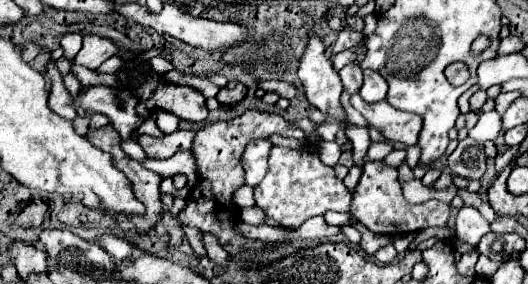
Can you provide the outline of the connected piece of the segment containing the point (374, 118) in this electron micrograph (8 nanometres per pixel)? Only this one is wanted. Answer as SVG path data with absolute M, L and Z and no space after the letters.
M358 93L350 99L352 107L362 113L366 121L370 121L370 127L378 129L386 141L402 143L406 147L418 143L418 135L422 129L422 119L416 113L400 111L392 107L388 101L378 103L364 103Z

